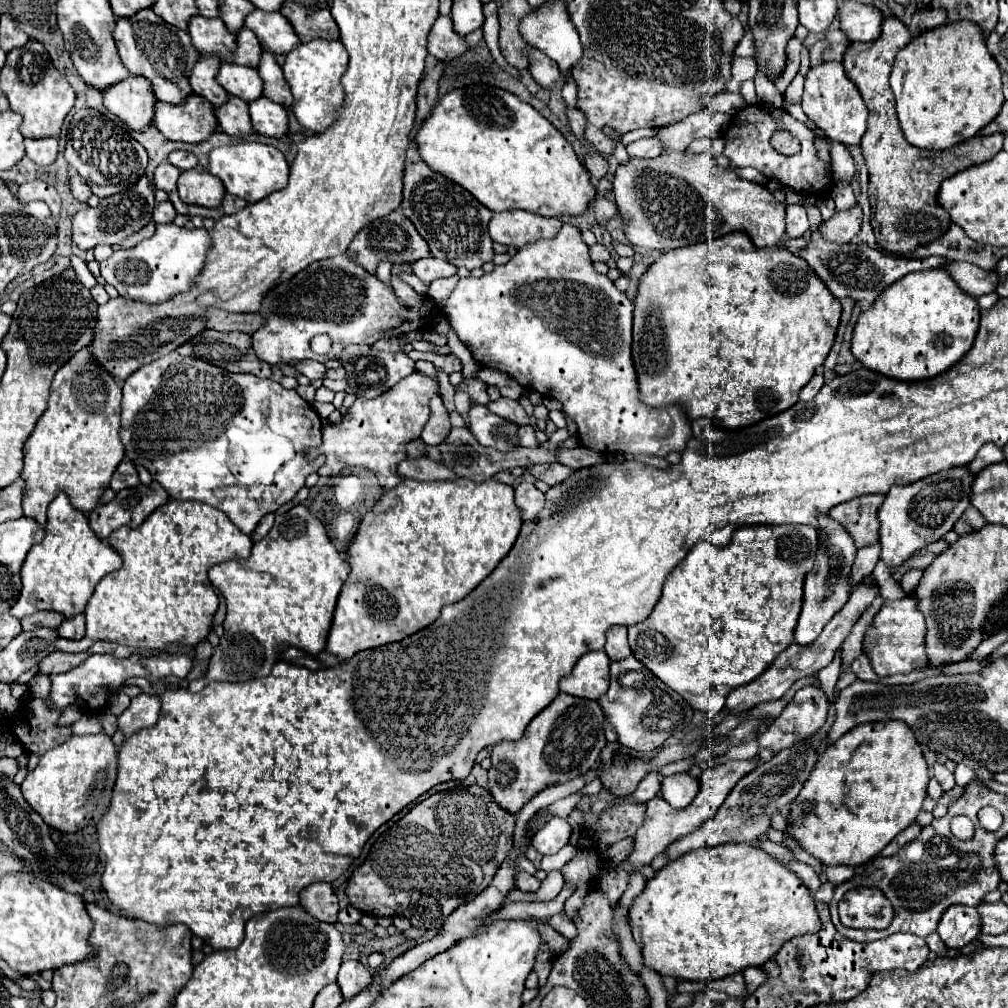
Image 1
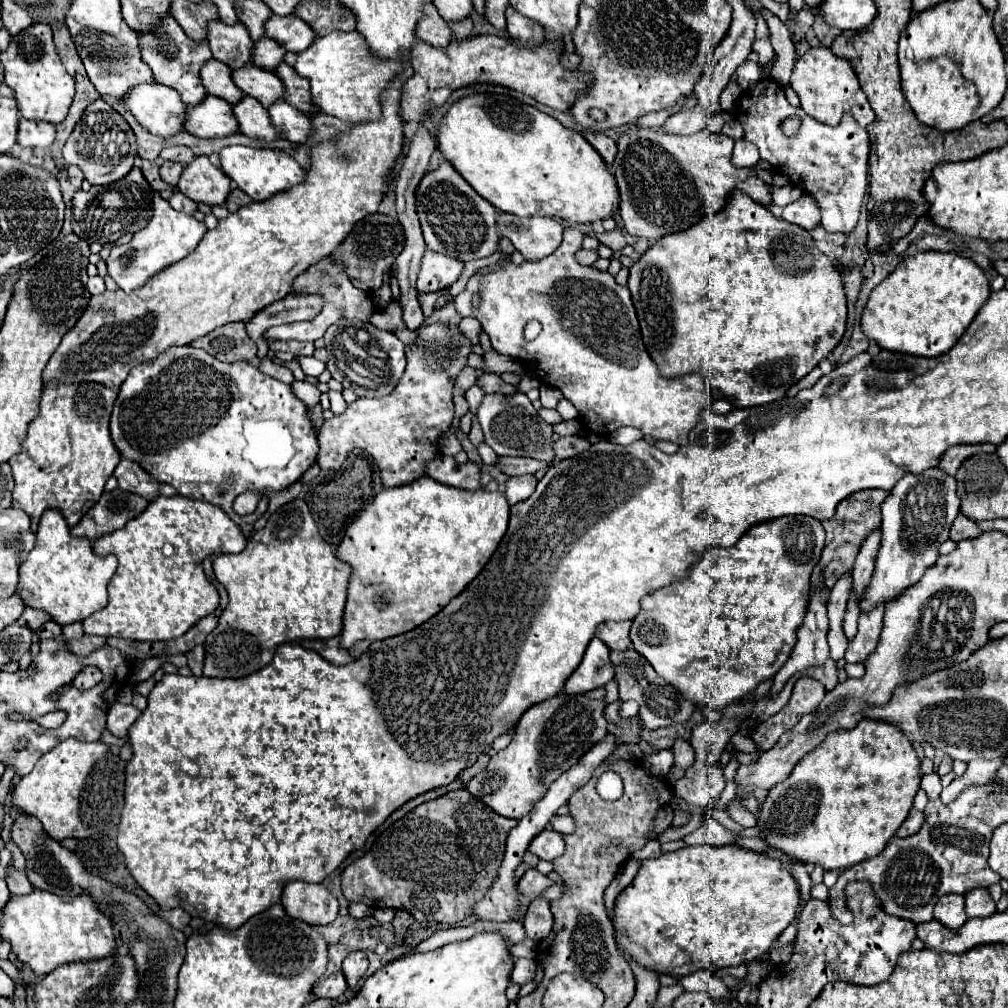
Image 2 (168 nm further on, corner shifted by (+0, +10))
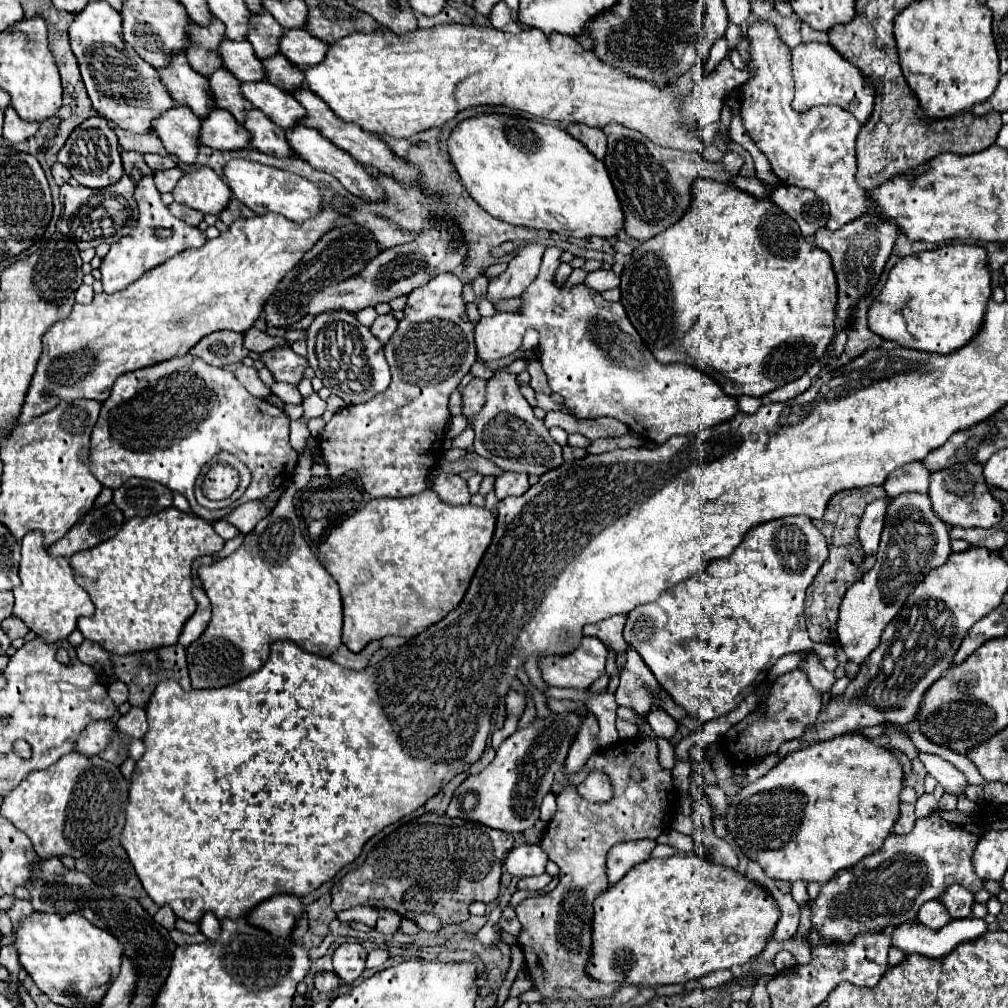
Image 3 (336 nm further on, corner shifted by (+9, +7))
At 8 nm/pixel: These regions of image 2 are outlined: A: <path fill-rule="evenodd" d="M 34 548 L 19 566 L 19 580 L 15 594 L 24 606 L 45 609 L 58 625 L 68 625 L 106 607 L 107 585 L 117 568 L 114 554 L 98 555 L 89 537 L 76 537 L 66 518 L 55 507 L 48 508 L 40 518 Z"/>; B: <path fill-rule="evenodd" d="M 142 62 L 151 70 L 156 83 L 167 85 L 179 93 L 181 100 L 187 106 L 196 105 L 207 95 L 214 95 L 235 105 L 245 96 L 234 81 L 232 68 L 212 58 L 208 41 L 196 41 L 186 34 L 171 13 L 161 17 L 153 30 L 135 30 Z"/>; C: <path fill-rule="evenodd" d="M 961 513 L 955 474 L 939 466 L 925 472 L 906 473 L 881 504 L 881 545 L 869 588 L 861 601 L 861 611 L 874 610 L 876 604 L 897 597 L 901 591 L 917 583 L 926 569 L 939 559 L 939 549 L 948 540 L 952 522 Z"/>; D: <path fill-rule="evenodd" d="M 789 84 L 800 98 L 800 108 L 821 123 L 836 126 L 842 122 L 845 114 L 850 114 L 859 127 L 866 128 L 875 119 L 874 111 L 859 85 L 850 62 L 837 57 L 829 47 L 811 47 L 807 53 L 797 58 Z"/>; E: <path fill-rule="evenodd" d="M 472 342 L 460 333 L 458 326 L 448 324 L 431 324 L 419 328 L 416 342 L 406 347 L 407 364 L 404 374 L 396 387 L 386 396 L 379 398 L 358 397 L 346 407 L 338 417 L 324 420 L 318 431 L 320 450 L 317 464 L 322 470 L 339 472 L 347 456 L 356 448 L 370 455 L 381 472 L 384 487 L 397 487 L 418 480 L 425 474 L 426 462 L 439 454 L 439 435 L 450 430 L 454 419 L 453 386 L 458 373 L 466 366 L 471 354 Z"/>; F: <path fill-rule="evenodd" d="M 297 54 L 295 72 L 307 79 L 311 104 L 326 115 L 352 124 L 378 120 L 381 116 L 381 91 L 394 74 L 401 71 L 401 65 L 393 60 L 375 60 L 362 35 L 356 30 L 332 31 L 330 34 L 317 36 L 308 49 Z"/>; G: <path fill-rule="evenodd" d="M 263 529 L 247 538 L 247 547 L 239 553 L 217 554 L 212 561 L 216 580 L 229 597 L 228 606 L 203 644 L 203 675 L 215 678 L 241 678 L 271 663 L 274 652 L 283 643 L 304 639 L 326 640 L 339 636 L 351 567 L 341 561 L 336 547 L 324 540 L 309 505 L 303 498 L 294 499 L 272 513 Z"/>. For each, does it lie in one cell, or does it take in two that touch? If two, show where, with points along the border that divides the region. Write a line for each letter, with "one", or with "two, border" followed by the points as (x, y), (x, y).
A: one
B: two, border (211, 58), (208, 58), (198, 70), (200, 82), (206, 93)
C: one
D: one
E: one
F: one
G: one

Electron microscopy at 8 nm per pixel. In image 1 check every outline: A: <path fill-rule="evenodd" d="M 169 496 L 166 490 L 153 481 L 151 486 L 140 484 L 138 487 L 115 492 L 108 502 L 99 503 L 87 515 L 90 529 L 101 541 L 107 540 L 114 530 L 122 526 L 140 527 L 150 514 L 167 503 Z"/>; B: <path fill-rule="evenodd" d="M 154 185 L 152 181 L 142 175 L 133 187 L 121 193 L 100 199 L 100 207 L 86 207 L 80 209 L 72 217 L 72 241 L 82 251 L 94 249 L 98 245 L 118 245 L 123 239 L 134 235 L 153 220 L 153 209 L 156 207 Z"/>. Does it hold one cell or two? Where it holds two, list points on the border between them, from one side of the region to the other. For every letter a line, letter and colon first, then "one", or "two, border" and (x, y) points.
A: one
B: one

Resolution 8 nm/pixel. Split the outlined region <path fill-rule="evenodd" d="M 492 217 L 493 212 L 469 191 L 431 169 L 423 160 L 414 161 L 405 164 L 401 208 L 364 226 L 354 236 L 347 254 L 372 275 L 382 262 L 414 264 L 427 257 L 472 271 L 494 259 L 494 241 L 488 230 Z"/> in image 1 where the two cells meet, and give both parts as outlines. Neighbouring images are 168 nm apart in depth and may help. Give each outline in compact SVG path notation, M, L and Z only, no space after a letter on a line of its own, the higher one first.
M423 160L405 164L403 198L400 209L416 227L420 236L425 239L431 257L450 262L457 268L467 267L470 271L478 269L478 267L481 268L484 263L493 261L495 252L492 245L494 241L488 230L493 212L475 199L469 191L444 177L440 172L431 169Z
M401 209L393 211L372 221L369 225L363 227L359 233L354 236L350 243L347 254L356 264L361 265L370 274L375 275L380 263L390 262L391 264L414 264L418 259L431 257L428 244L420 233L416 231L416 227L410 222L410 219L404 215Z

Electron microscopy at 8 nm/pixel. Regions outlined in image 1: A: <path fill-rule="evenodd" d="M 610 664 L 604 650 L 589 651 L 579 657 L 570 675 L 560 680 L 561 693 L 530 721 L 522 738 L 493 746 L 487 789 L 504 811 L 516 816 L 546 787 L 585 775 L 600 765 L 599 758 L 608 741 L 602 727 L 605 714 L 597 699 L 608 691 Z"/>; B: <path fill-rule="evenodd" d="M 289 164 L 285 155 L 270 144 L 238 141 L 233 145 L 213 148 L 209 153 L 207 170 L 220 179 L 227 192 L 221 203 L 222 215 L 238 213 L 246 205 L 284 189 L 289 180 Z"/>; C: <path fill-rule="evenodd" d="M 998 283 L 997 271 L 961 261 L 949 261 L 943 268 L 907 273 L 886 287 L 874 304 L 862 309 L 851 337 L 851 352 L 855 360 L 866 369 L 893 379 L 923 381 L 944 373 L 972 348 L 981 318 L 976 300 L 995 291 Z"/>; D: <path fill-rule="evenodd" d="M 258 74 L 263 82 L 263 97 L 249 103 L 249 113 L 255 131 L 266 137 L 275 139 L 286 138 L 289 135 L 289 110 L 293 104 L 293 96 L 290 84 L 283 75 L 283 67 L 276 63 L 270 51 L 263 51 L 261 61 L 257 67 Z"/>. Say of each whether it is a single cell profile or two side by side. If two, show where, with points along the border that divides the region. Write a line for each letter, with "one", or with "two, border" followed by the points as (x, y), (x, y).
A: two, border (561, 693), (565, 692), (574, 696), (596, 700)
B: two, border (227, 193), (235, 194), (249, 203)
C: two, border (942, 268), (945, 268), (951, 274), (955, 282), (963, 290), (977, 297)
D: two, border (263, 96), (278, 102), (288, 110)

